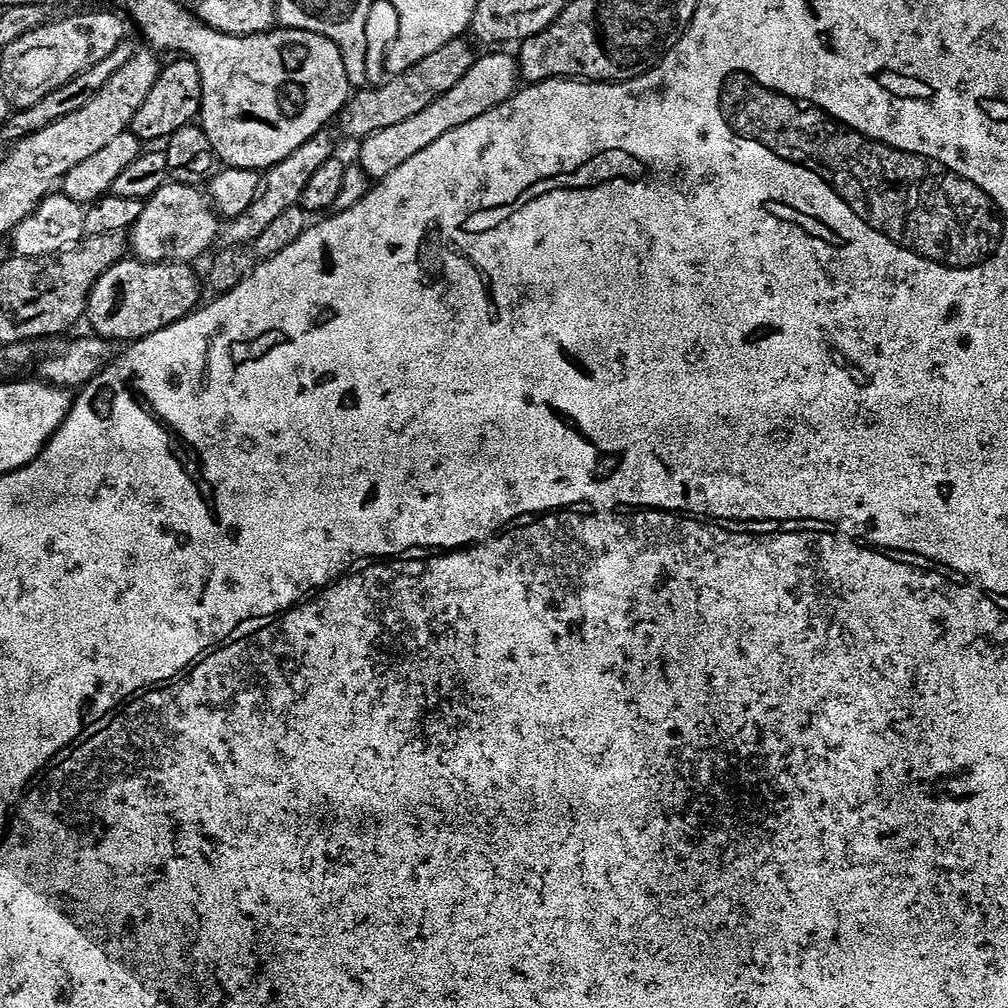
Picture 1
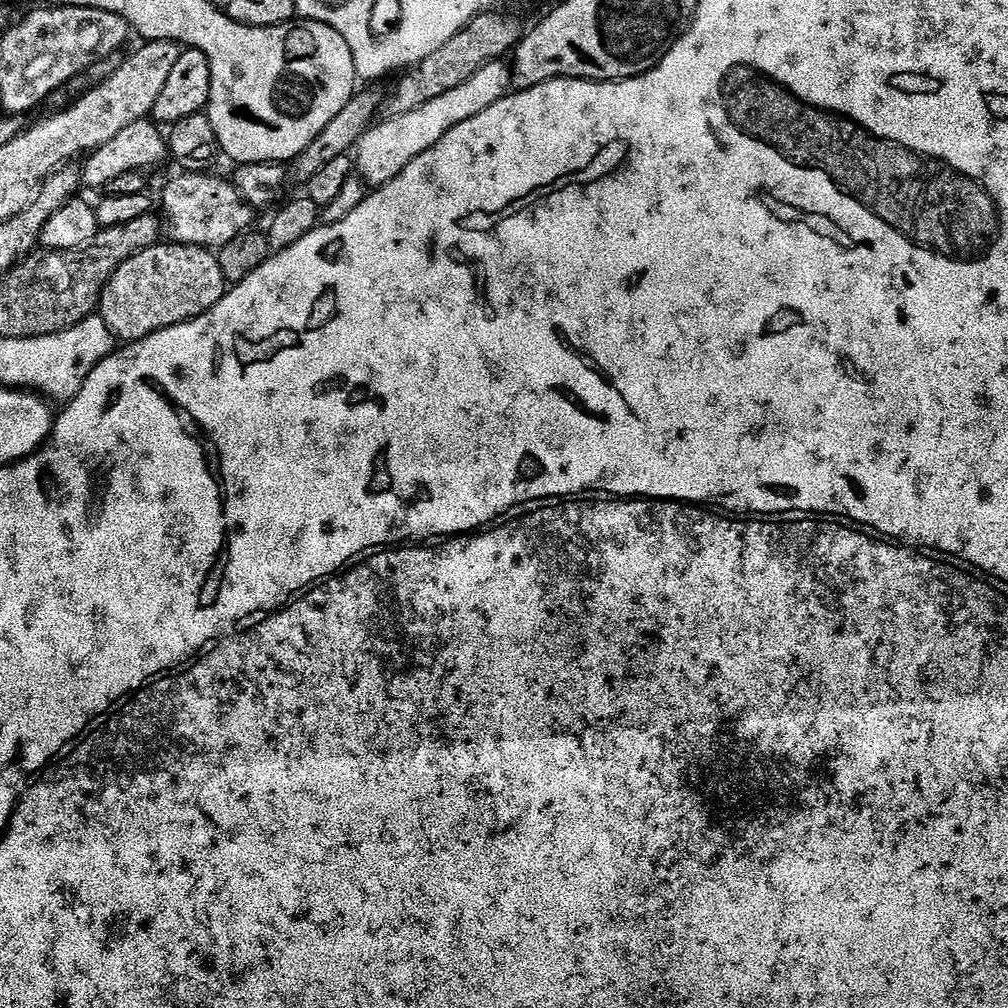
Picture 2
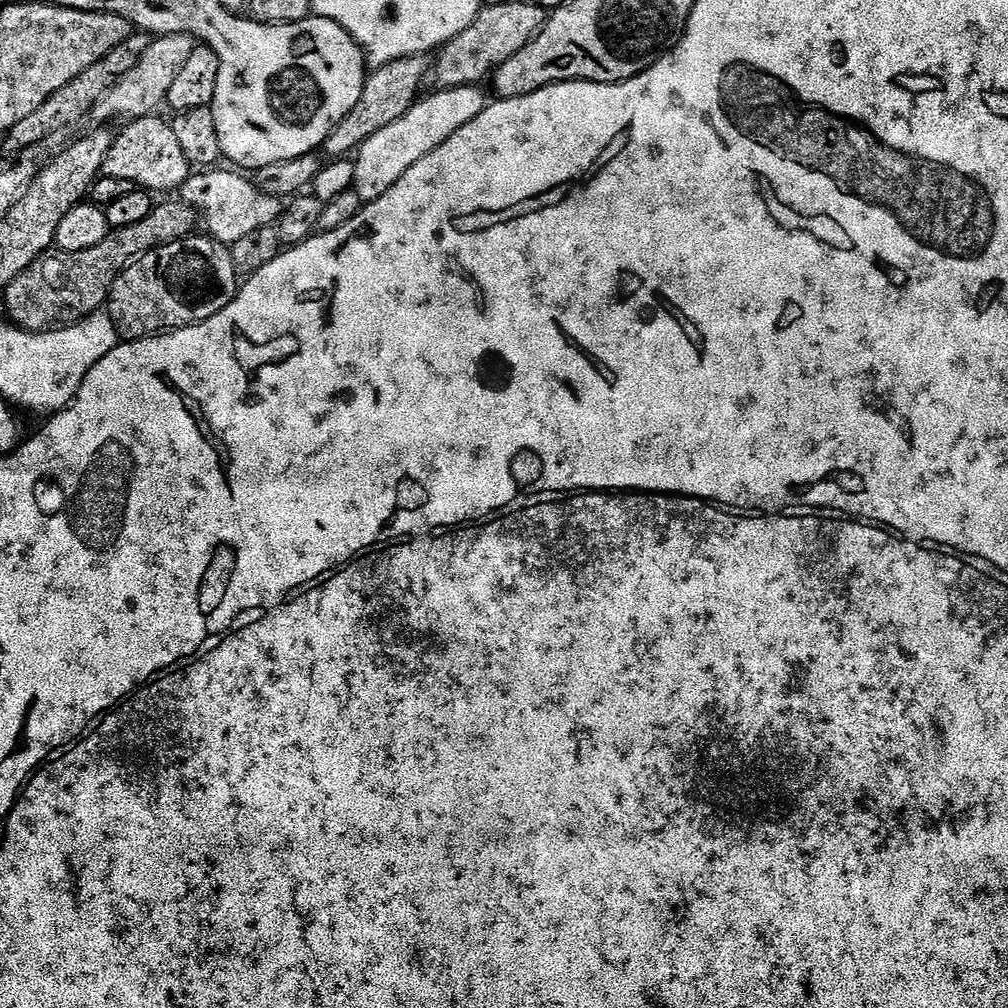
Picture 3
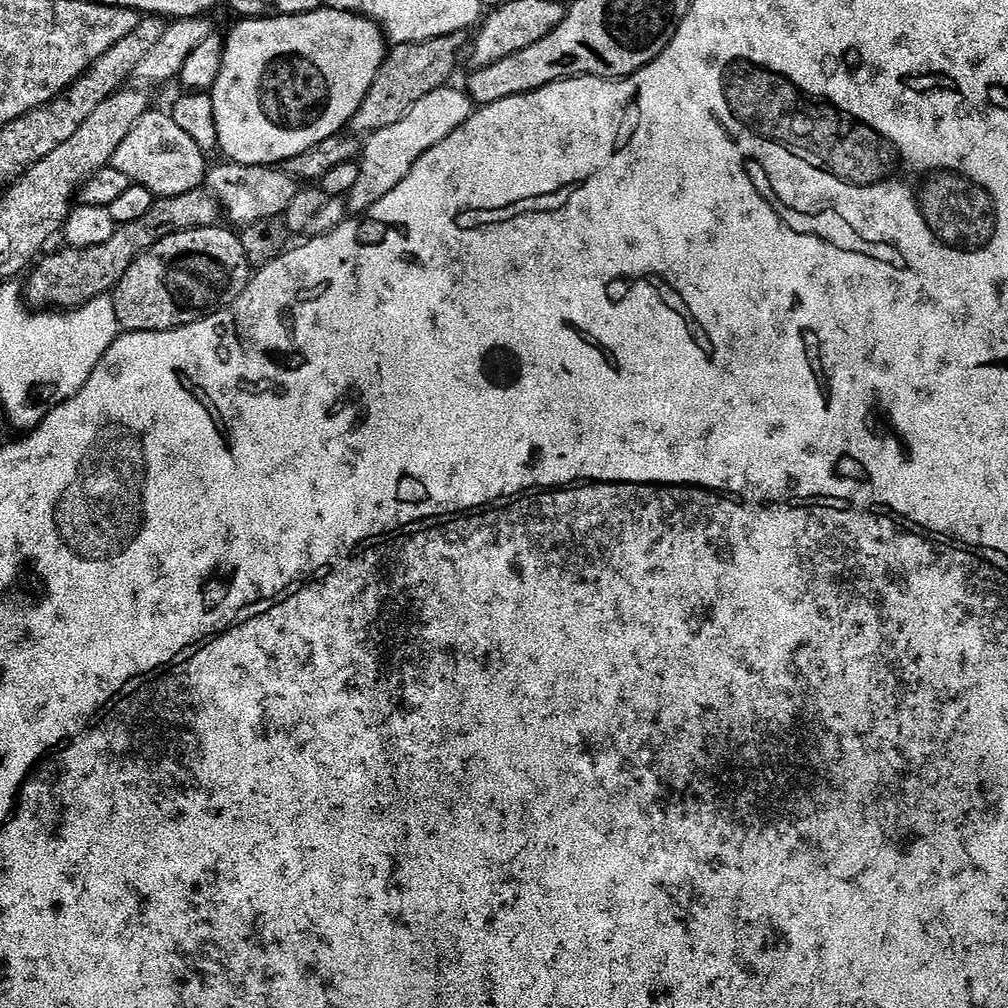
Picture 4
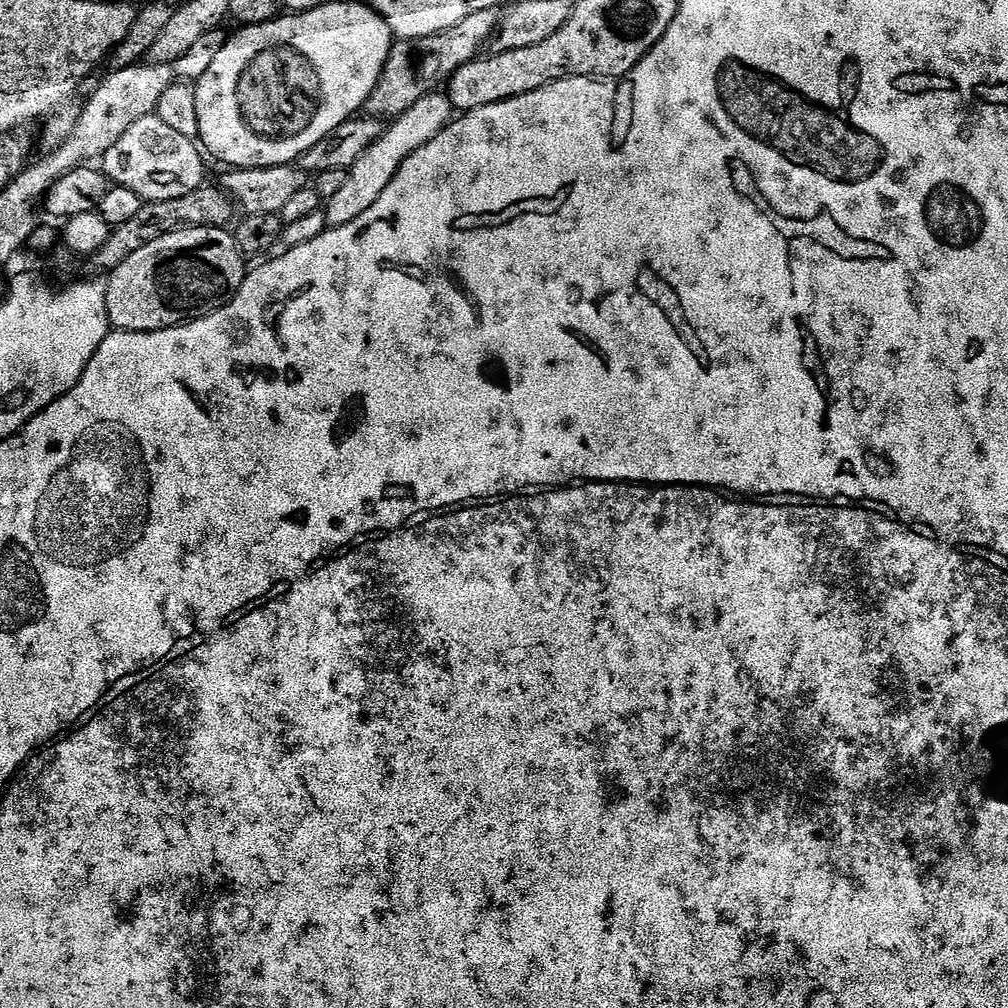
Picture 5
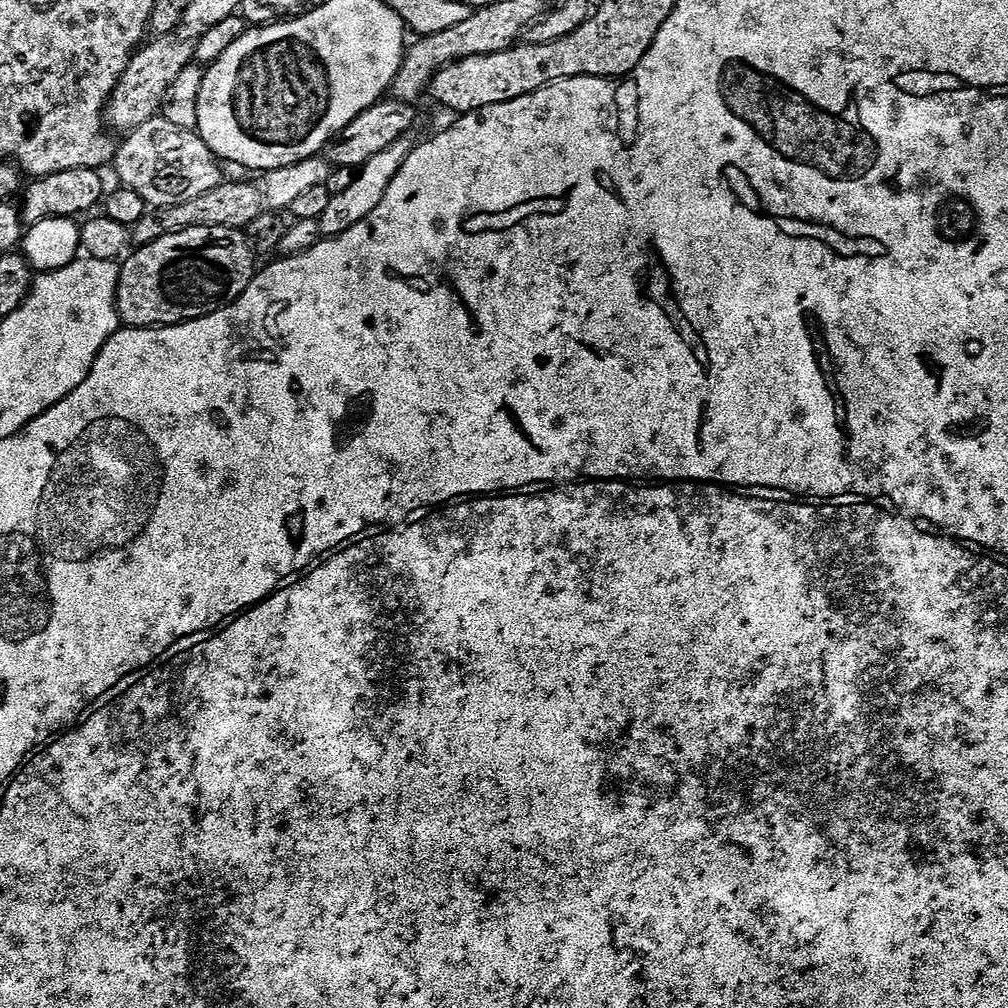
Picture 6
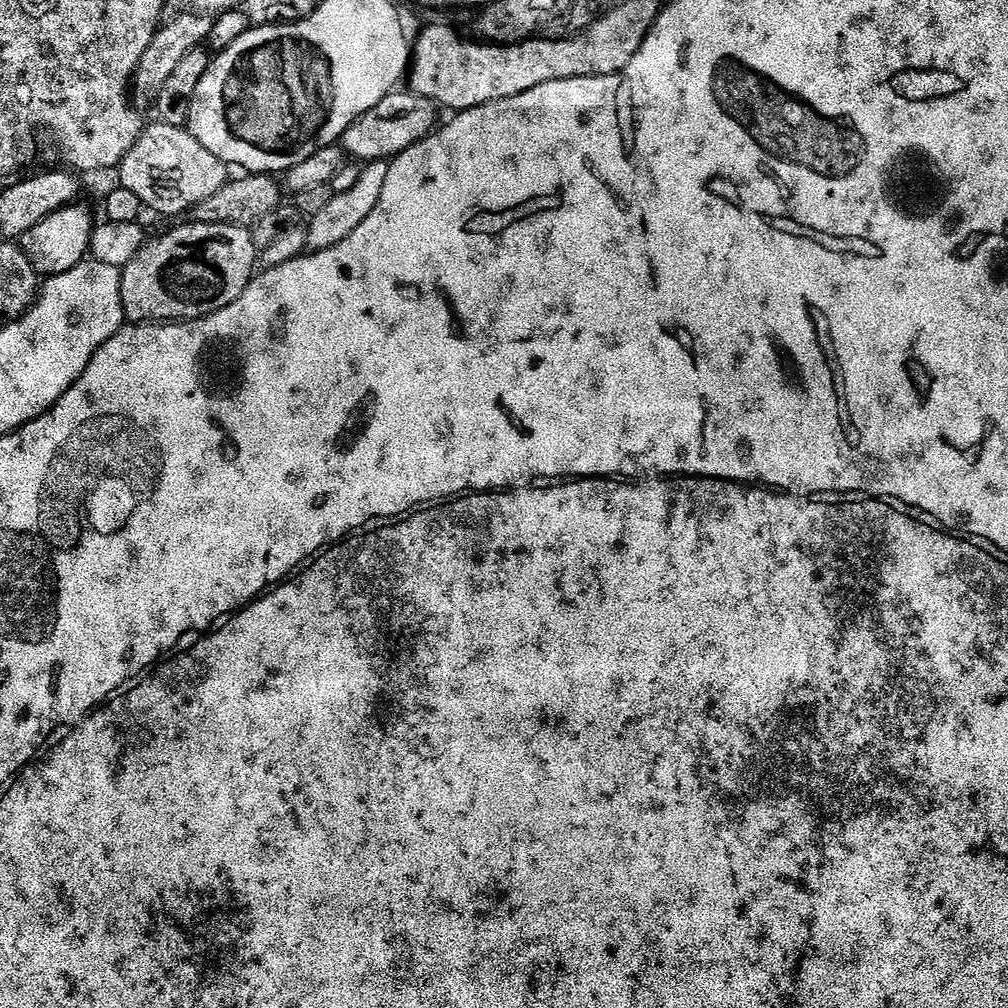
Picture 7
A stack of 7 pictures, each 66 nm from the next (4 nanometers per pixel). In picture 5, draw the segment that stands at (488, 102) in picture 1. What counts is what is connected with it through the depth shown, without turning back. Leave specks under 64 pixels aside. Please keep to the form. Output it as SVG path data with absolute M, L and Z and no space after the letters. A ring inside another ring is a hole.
M437 90L422 98L422 102L414 102L406 114L396 117L387 125L386 131L358 162L348 172L345 185L338 194L327 197L326 215L328 217L329 228L346 226L354 222L354 218L362 218L378 198L382 198L382 190L390 186L390 182L398 174L398 170L422 146L426 146L432 139L440 133L443 128L447 128L454 119L454 109L451 100L443 91Z

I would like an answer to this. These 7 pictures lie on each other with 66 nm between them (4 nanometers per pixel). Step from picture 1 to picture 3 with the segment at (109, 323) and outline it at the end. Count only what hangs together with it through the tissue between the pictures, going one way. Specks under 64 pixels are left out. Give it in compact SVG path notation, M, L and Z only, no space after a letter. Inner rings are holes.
M189 234L183 240L175 240L154 248L139 256L130 267L120 273L108 295L106 311L116 324L117 333L124 338L154 336L165 330L185 328L191 324L206 322L225 308L238 291L238 273L232 258L232 249L220 244L207 234Z

